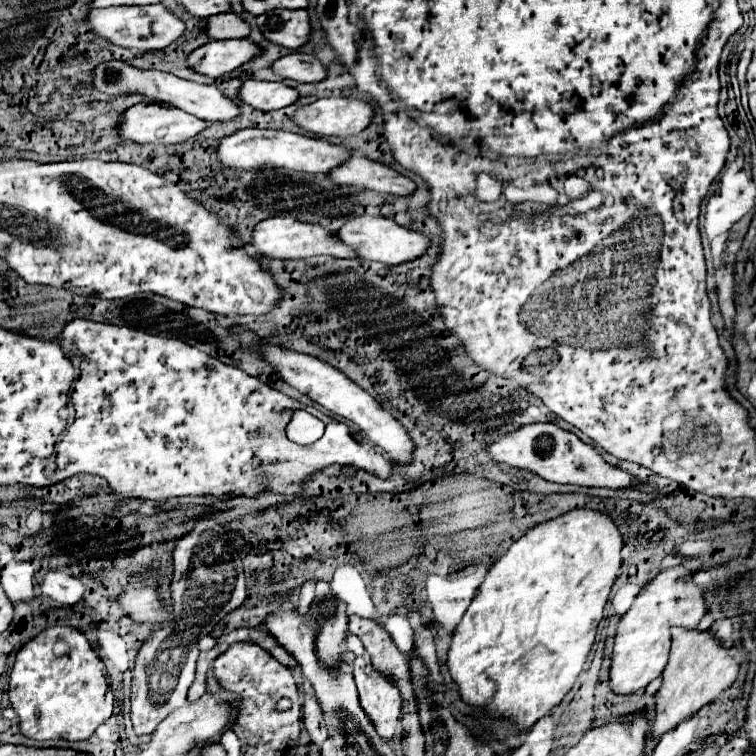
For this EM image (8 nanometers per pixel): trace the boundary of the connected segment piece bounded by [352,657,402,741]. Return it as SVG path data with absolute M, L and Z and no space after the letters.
M358 657L354 661L352 675L356 679L360 707L364 709L370 723L376 727L378 735L390 741L400 721L400 711L402 711L400 693L396 693L396 685L392 685L392 681L384 681L380 673L372 671L372 675L366 675L364 667L366 667L366 659Z

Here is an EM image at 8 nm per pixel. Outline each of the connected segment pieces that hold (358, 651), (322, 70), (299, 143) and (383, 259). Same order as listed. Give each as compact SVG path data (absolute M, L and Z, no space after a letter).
M348 633L348 637L346 637L341 647L344 651L351 651L356 656L364 656L364 654L366 653L366 649L360 639L356 635L353 635L351 633Z
M300 51L278 59L272 71L284 79L298 83L318 83L326 79L326 67L314 55L306 55Z
M242 129L236 131L230 137L224 137L218 145L218 157L224 165L232 169L252 169L260 165L276 165L284 169L296 169L304 173L330 173L332 169L340 167L348 157L352 155L352 149L334 145L326 139L314 139L300 133L290 133L282 129Z
M360 215L360 217L350 219L338 231L338 237L346 245L352 245L352 247L360 249L360 257L362 259L380 261L380 263L388 263L388 265L402 265L406 261L414 261L414 259L422 257L428 251L428 247L430 247L430 239L424 233L412 231L408 227L402 227L396 221L392 221L392 219L370 217L370 215Z

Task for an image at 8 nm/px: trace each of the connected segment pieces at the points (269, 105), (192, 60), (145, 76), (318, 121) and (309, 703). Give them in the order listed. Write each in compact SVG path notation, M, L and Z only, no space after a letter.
M246 79L242 83L240 97L244 103L252 105L254 109L272 111L272 109L282 109L282 107L296 103L300 99L300 93L294 87L290 87L288 83Z
M252 39L210 41L200 49L196 49L196 53L192 53L192 57L188 57L188 63L194 71L216 79L252 61L260 53L262 53L260 45L256 45Z
M110 61L102 63L94 71L94 87L102 93L116 95L116 93L126 93L126 91L136 91L138 95L144 95L146 99L152 99L156 103L166 103L166 105L176 105L204 121L232 121L240 115L238 105L228 99L220 89L214 85L204 85L204 83L192 83L162 71L144 71L144 69L132 69L132 65L124 65L122 61Z
M328 97L304 105L296 111L298 127L320 137L348 137L364 131L374 117L374 109L364 99Z
M304 695L304 725L306 725L306 731L312 739L312 743L322 749L322 743L328 739L328 731L324 727L324 719L322 719L322 711L320 711L320 705L318 701L312 697L312 695Z

